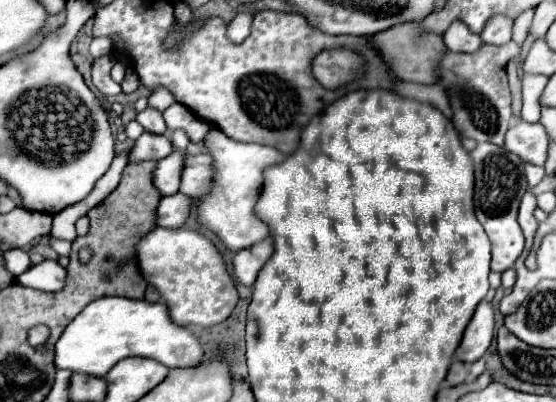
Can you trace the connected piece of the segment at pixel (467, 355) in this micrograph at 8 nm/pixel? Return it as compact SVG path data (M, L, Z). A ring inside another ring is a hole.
M481 302L463 334L463 340L455 352L455 358L465 362L465 364L473 364L475 360L479 360L493 338L493 330L495 330L495 322L493 322L493 306L491 302Z

